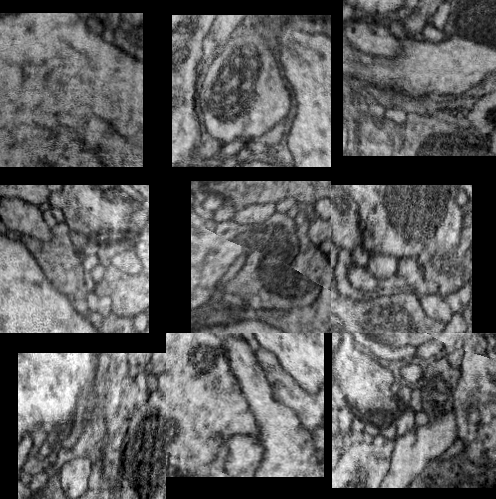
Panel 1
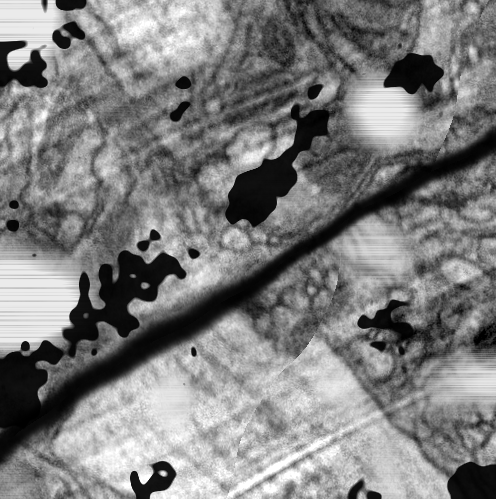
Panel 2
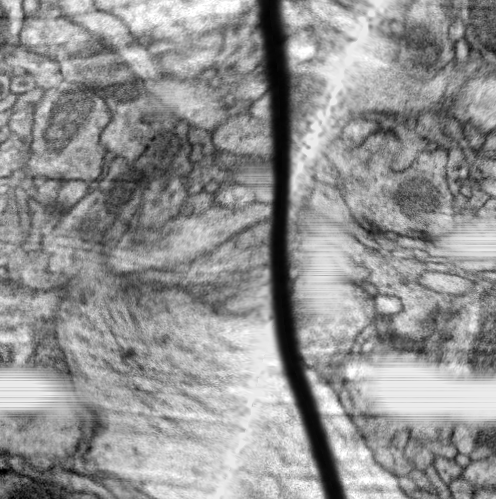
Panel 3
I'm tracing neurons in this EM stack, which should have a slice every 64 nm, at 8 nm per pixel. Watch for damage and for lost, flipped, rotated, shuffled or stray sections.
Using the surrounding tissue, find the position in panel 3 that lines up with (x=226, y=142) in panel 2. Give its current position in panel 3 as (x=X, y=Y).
(x=253, y=100)

